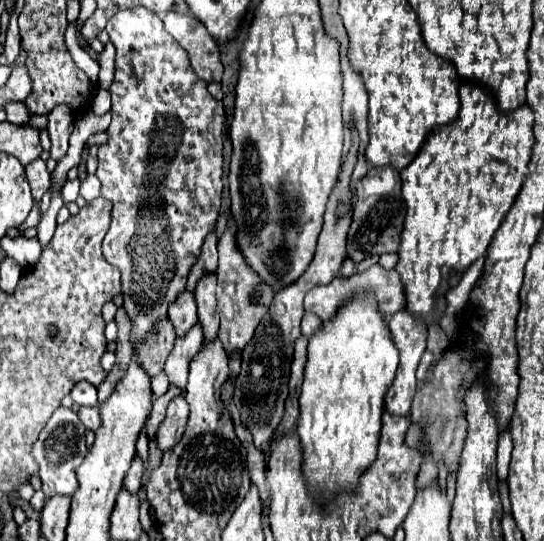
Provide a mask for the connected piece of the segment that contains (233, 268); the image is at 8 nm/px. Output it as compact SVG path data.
M231 219L227 225L227 231L223 233L223 237L217 243L217 249L219 249L217 313L221 319L219 341L225 349L225 353L231 355L235 351L243 351L245 345L253 339L259 321L263 319L263 315L267 313L267 309L273 301L273 291L267 289L267 285L263 285L263 281L259 281L259 277L255 277L255 273L251 273L251 269L247 269L243 255L239 253L239 249L235 249L235 223Z

